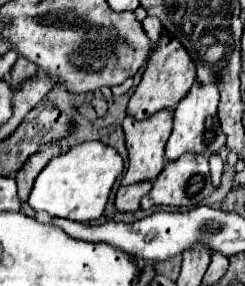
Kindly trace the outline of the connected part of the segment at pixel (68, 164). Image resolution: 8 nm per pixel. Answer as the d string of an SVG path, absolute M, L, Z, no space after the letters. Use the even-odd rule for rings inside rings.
M87 141L75 145L67 153L49 161L49 165L39 173L27 203L33 211L47 213L49 217L61 217L79 223L95 221L103 215L109 191L115 179L121 175L121 171L123 171L123 159L113 147L101 141Z

